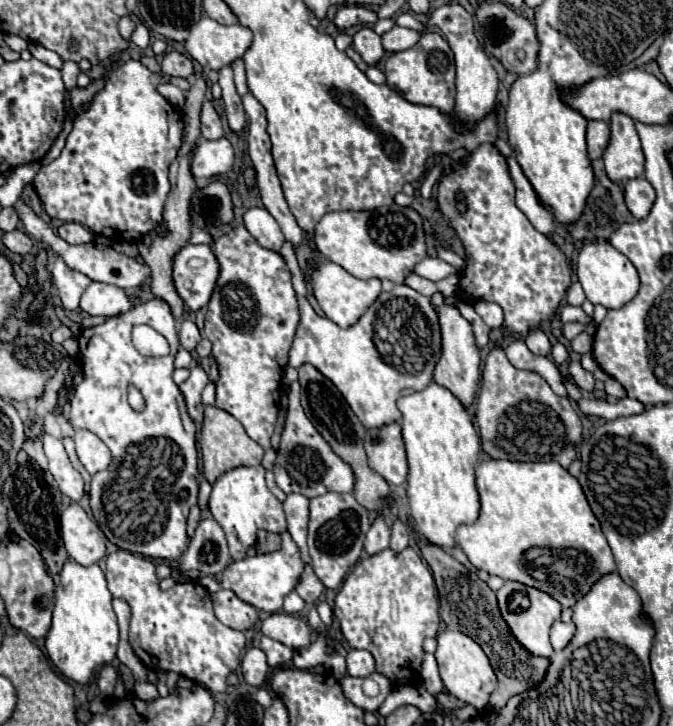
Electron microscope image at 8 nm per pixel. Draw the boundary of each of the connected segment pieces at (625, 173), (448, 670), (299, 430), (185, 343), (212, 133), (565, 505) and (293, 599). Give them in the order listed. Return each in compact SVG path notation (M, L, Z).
M613 114L611 118L611 140L603 154L607 176L613 182L627 182L643 174L643 150L637 138L635 122L625 114Z
M443 630L437 634L435 658L439 664L441 680L453 696L457 696L461 702L475 706L477 710L483 710L489 704L489 694L497 688L497 678L489 664L489 658L485 656L477 642L473 642L471 638L457 630Z
M293 382L289 386L289 404L287 404L287 418L285 428L281 432L281 444L277 450L277 462L275 462L275 480L277 486L285 494L303 494L307 498L321 496L325 492L353 492L353 470L349 464L345 464L331 446L323 440L323 436L315 430L311 420L305 416L301 404L299 404L299 390L301 384Z
M183 320L181 322L181 330L179 330L179 342L185 350L193 352L195 344L201 340L201 334L199 334L199 328L193 320Z
M209 100L203 102L203 110L201 110L201 134L207 140L219 140L223 138L223 126L221 126L221 118L215 112L213 104Z
M489 458L477 466L475 478L481 500L479 518L475 524L459 526L455 540L477 570L545 590L567 608L583 598L597 578L615 570L611 548L601 534L597 518L589 510L579 482L557 462L511 462Z
M291 592L283 602L283 610L289 614L299 614L303 608L305 608L305 600L297 592Z

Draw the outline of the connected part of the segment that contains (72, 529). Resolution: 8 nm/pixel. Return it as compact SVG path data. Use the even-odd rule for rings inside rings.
M79 504L63 510L61 538L69 556L81 566L91 566L105 558L105 534Z

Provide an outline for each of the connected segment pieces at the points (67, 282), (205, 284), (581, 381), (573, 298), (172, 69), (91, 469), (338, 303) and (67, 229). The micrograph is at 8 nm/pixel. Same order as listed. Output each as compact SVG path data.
M61 258L55 260L53 270L51 270L51 278L53 278L53 284L57 288L63 308L77 308L81 294L91 284L91 280L85 274L71 270Z
M185 244L173 258L175 290L193 312L209 302L217 274L217 258L207 244Z
M571 360L571 362L569 362L567 374L569 374L569 378L571 378L581 390L585 390L585 392L591 392L591 390L593 390L593 386L595 386L593 374L587 372L587 370L581 366L579 360Z
M573 282L571 288L567 290L567 304L571 304L571 306L581 306L583 300L585 300L585 292L583 292L581 284L579 284L579 282Z
M171 50L171 52L165 54L165 58L161 62L161 72L165 76L169 76L169 78L181 76L181 78L191 80L193 74L195 74L195 66L193 66L193 62L185 54Z
M77 430L73 438L75 438L77 456L91 476L99 470L107 470L107 466L111 464L111 452L93 432Z
M321 262L321 264L317 264L313 268L313 272L311 272L311 282L313 282L313 294L315 294L317 302L319 302L319 306L323 308L325 316L329 320L333 320L341 328L347 328L353 322L357 322L357 318L381 294L381 282L377 278L359 280L359 278L351 276L349 272L345 272L341 266L337 266L333 262Z
M75 222L63 224L63 226L59 228L59 236L61 236L67 244L87 244L87 242L93 240L93 232L87 230L85 226L81 226L81 224L75 224Z

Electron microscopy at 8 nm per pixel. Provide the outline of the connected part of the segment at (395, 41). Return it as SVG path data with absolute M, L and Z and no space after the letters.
M393 26L389 32L385 32L381 36L383 40L383 48L387 52L401 52L407 50L409 46L415 46L419 40L419 32L411 30L411 28L401 28L401 26Z

